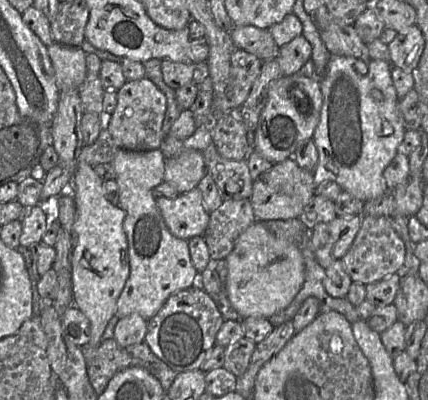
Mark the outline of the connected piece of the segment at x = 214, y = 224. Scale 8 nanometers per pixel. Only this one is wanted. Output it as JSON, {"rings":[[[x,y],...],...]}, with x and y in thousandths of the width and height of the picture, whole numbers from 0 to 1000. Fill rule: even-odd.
{"rings":[[[584,498],[521,500],[519,510],[491,533],[491,553],[474,585],[491,645],[498,650],[526,648],[544,625],[554,595],[596,555],[596,548]]]}

